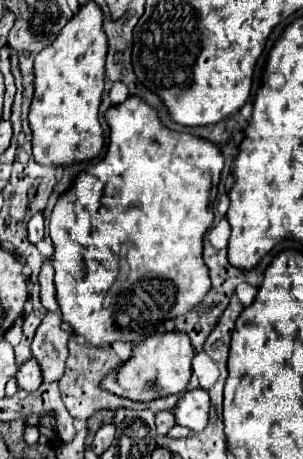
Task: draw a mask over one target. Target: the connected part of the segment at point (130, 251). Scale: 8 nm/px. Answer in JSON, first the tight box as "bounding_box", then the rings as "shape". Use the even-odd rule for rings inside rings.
{"bounding_box":[48,96,224,346],"shape":[[[130,96],[126,102],[122,102],[118,106],[110,106],[106,112],[106,120],[110,126],[110,144],[108,144],[106,156],[102,158],[102,162],[80,172],[74,178],[72,186],[60,194],[60,198],[52,210],[52,216],[50,216],[50,226],[48,226],[50,238],[54,242],[54,270],[56,270],[54,284],[56,284],[56,300],[58,300],[60,312],[62,312],[62,320],[66,324],[70,324],[74,334],[84,336],[84,340],[92,346],[108,346],[118,340],[136,344],[136,342],[144,340],[146,336],[154,334],[166,320],[172,320],[180,314],[192,312],[202,302],[202,298],[206,298],[206,294],[210,292],[210,276],[208,276],[208,266],[202,258],[202,248],[204,248],[204,234],[208,232],[208,228],[212,226],[212,220],[214,220],[212,206],[210,206],[210,194],[212,194],[214,184],[218,184],[220,172],[224,168],[224,156],[214,142],[196,138],[190,134],[176,134],[174,130],[166,128],[160,122],[156,108],[146,104],[140,96]]]}

